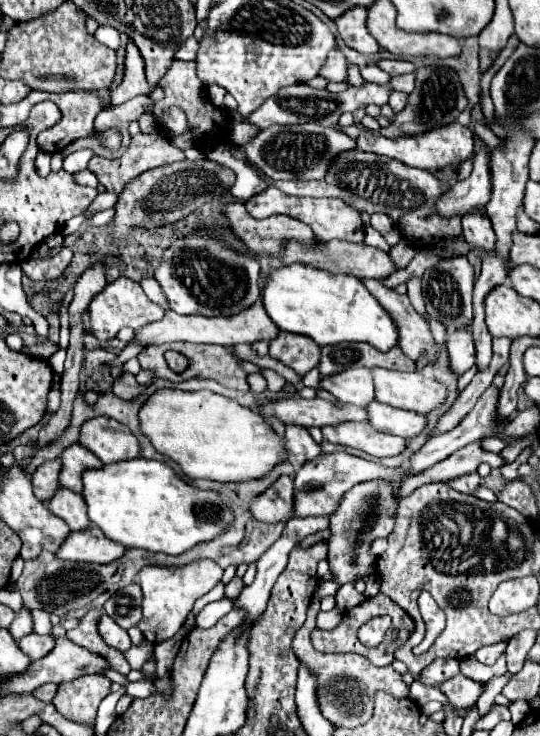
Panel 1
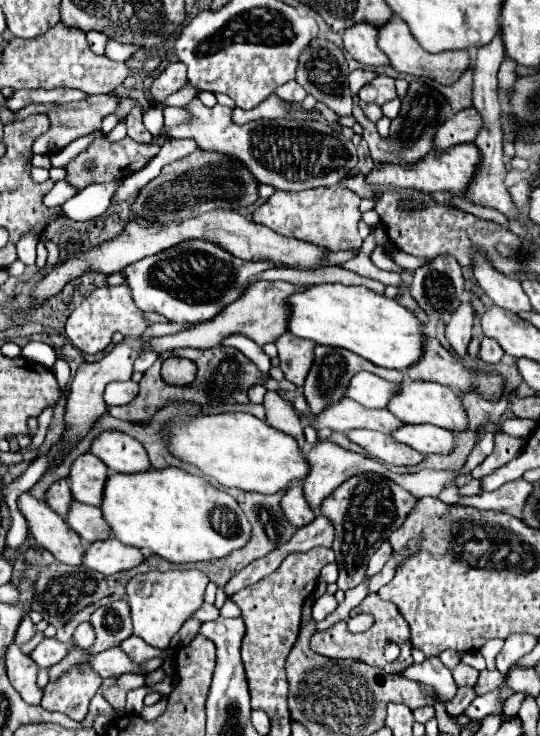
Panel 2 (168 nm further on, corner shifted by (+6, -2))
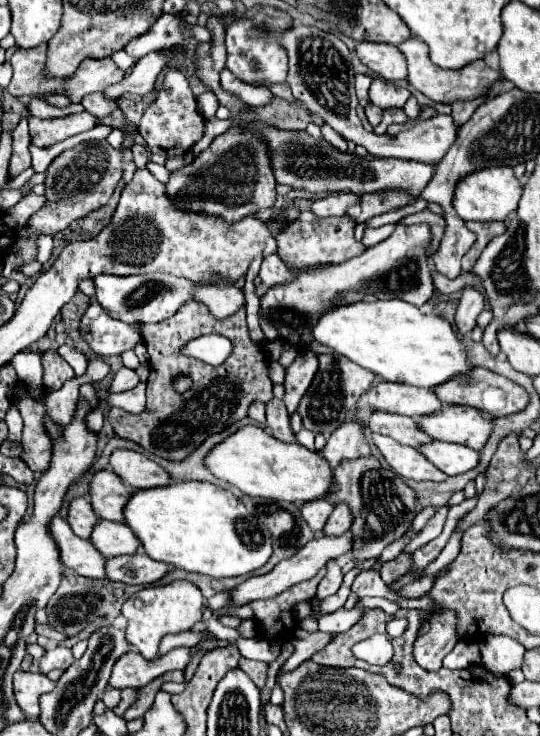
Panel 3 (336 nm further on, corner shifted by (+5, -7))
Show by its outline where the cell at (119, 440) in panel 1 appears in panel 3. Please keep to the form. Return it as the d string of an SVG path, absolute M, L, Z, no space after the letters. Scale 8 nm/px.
M116 450L110 456L110 466L126 484L136 490L162 488L172 484L170 474L162 466L132 450Z

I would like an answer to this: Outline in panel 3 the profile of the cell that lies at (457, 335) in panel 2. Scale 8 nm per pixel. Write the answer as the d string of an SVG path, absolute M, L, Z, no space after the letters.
M466 286L462 290L462 298L456 310L456 328L460 334L470 334L476 326L478 314L484 310L484 296L476 290Z

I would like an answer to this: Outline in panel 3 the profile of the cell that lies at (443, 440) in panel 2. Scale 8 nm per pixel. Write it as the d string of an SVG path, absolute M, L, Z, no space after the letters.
M434 440L432 444L418 448L436 468L440 468L448 476L464 474L478 466L480 454L468 446L452 444L452 442L440 442Z

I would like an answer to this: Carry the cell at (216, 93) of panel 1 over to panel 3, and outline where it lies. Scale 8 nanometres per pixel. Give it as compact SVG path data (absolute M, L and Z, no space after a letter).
M204 92L204 94L200 94L198 96L198 108L200 108L200 114L208 120L208 118L212 118L214 114L216 114L216 110L218 110L218 100L216 100L216 96L212 94L212 92Z

